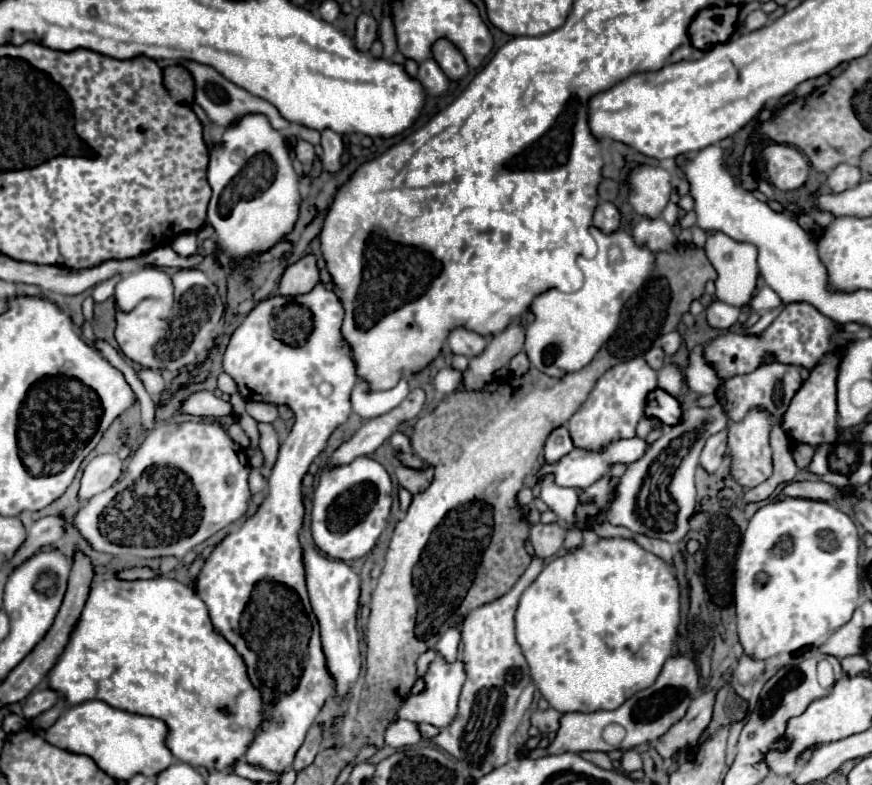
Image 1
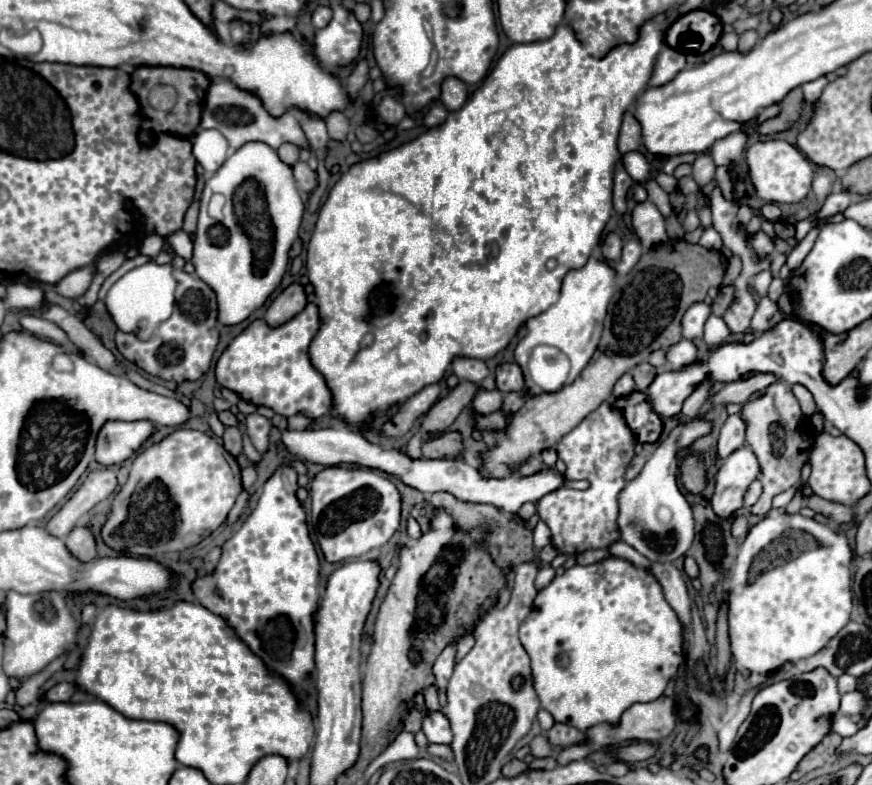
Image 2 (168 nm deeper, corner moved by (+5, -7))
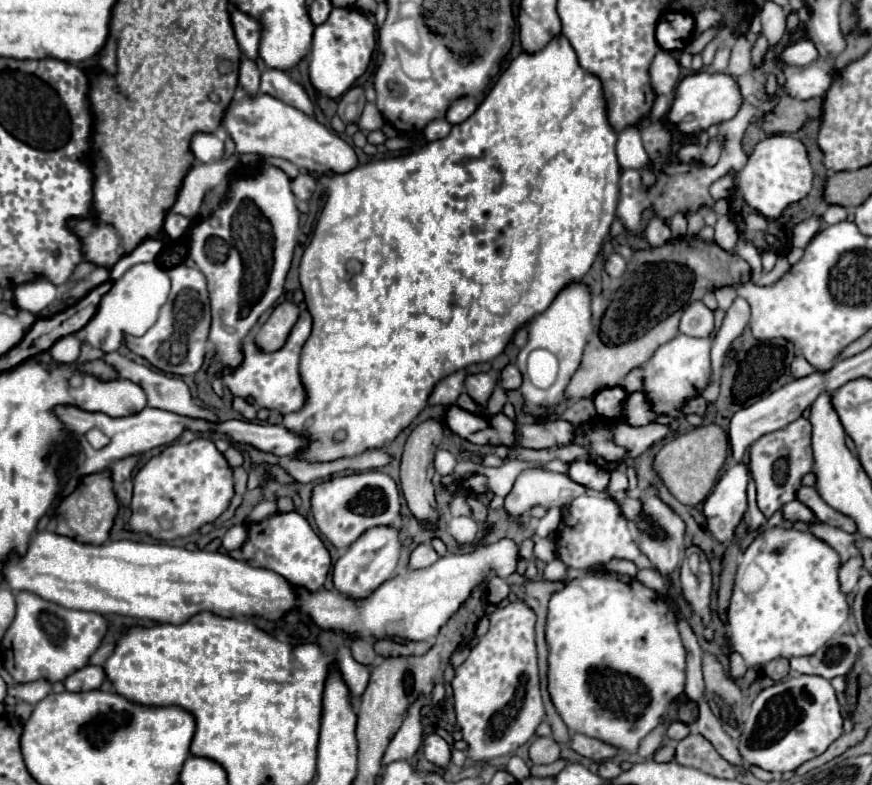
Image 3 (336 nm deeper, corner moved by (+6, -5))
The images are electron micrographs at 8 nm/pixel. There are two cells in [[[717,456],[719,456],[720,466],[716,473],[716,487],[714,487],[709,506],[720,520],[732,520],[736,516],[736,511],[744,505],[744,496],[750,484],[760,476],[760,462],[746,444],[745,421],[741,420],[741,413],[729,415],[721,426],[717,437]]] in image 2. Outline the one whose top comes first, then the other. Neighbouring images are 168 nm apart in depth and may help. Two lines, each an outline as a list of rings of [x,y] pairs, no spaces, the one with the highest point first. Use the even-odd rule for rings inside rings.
[[[741,413],[729,415],[723,426],[721,426],[720,434],[717,437],[717,456],[723,461],[730,454],[734,453],[741,446],[747,446],[745,436],[745,421],[741,420]]]
[[[741,446],[720,461],[718,469],[709,506],[720,520],[732,520],[736,511],[744,505],[744,496],[750,484],[759,479],[760,462],[749,446]]]

